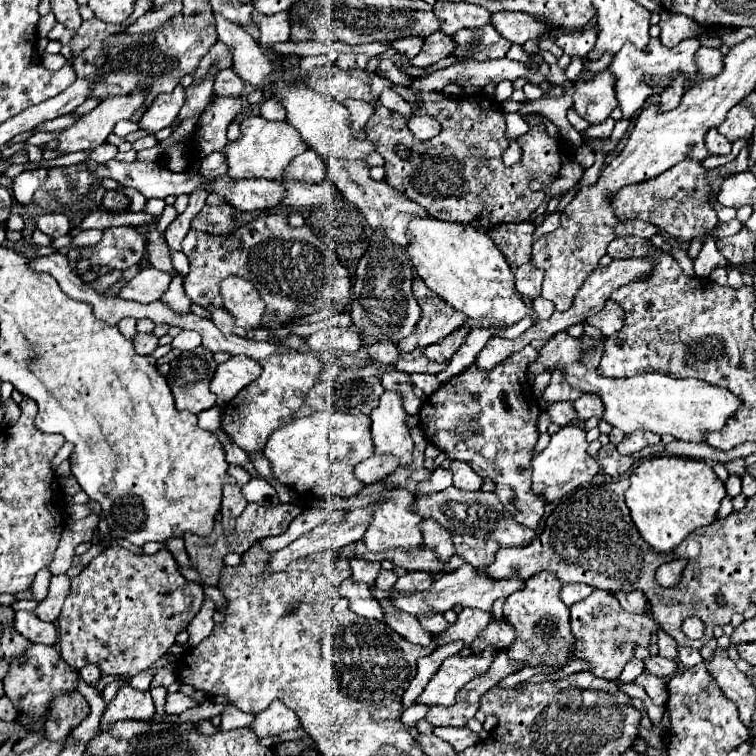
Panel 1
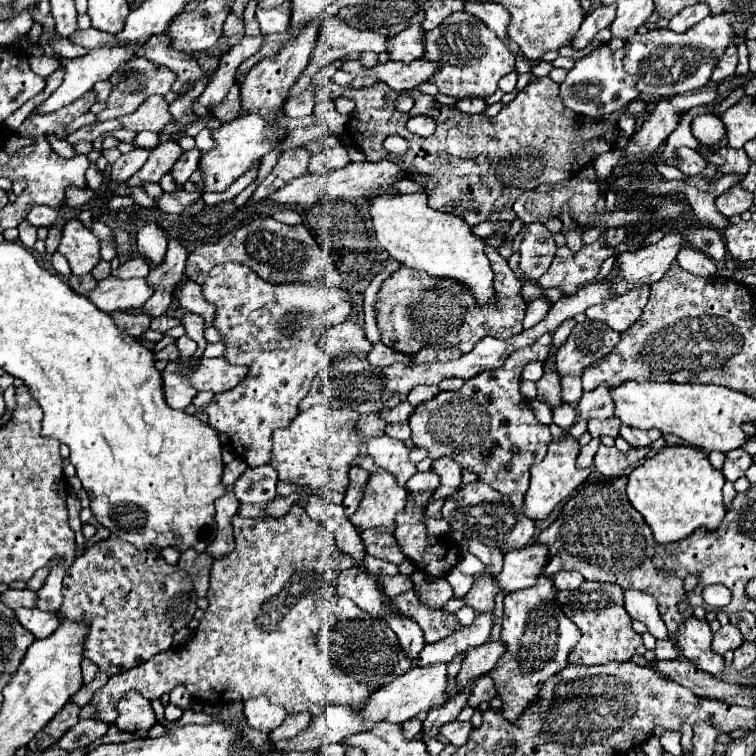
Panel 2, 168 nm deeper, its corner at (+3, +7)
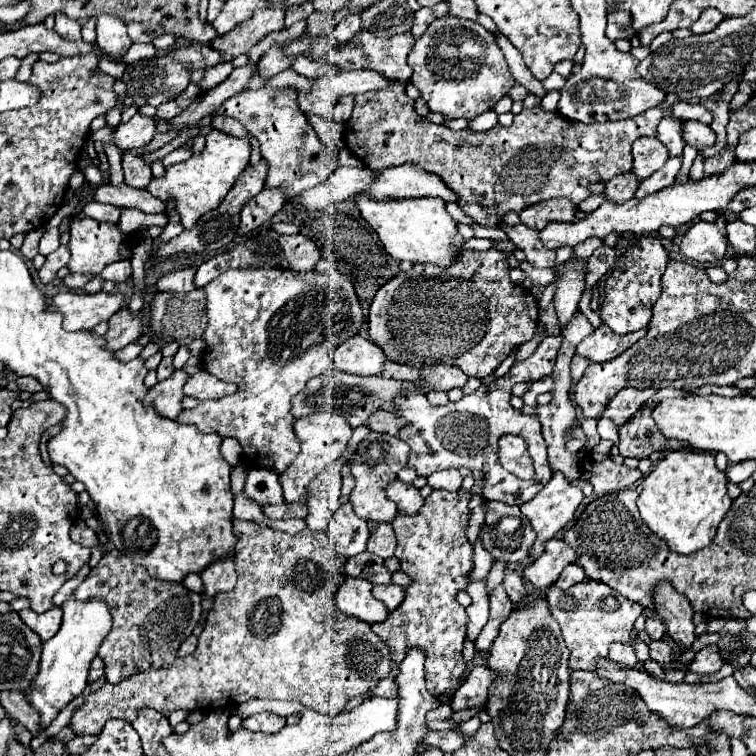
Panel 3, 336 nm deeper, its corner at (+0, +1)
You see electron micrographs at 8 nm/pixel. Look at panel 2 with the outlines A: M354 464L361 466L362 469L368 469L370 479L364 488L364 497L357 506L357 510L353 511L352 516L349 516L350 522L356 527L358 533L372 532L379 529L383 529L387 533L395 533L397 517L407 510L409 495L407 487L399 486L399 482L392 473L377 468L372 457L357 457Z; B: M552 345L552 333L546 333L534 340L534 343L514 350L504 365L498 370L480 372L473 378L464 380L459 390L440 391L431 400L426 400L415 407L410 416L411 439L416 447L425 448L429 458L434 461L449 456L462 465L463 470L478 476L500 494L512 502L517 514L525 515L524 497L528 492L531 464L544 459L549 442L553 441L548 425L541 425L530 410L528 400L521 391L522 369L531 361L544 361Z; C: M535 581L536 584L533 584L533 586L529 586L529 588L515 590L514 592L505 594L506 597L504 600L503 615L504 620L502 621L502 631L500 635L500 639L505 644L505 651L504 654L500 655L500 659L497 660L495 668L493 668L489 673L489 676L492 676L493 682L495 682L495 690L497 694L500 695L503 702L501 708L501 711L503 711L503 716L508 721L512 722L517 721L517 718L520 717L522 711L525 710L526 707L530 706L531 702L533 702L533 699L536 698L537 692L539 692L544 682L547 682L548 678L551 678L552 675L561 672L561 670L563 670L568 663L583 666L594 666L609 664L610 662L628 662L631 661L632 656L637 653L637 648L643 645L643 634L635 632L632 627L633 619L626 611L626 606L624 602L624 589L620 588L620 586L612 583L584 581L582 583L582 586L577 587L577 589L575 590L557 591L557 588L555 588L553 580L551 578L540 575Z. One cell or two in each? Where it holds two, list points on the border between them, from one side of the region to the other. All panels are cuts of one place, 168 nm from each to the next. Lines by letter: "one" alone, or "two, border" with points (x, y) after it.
A: one
B: one
C: two, border (557, 591), (556, 599), (563, 613), (580, 632), (579, 639), (567, 655), (568, 662)

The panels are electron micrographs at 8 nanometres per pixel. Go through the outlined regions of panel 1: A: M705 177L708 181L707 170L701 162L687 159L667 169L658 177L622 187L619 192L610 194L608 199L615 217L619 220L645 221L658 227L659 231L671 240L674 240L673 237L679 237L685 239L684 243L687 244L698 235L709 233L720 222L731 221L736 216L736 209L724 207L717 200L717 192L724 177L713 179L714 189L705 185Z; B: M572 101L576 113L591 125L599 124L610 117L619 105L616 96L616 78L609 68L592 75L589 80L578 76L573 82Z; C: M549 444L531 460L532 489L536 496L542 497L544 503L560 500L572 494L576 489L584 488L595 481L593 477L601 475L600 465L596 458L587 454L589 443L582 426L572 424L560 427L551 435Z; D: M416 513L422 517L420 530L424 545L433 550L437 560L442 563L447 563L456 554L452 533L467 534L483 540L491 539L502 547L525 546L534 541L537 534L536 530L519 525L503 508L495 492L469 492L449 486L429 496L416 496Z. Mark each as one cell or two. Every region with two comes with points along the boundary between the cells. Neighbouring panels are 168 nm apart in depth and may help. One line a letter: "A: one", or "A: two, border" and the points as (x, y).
A: two, border (716, 194), (713, 193), (709, 197), (709, 204), (716, 213), (719, 222)
B: one
C: one
D: two, border (422, 519), (432, 519), (451, 533)

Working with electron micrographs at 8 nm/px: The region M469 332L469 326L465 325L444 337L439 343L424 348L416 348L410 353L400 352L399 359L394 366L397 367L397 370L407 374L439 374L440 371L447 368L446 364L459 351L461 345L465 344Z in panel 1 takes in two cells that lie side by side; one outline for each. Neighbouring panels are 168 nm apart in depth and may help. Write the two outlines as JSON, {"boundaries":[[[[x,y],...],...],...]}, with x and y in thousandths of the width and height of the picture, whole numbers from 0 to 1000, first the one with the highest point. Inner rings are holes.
{"boundaries":[[[[618,430],[603,435],[601,440],[591,443],[581,454],[558,460],[560,470],[578,480],[591,481],[599,474],[599,470],[607,464],[610,456],[615,455],[620,439],[622,435]]],[[[550,460],[542,467],[529,466],[526,478],[521,481],[524,488],[538,493],[567,493],[567,496],[581,495],[582,491],[591,487],[591,483],[587,480],[578,480],[562,472],[558,466],[558,460]]]]}

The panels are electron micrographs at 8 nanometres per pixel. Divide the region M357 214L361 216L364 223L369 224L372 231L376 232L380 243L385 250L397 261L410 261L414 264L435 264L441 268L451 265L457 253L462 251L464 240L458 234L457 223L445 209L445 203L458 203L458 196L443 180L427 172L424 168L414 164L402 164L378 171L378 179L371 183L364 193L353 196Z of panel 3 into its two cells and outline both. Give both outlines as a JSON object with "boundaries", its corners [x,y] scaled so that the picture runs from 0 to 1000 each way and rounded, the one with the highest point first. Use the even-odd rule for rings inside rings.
{"boundaries":[[[[548,217],[500,226],[500,237],[483,254],[499,265],[578,261],[587,269],[606,269],[606,259],[578,230]]],[[[472,255],[467,259],[472,283],[478,286],[481,295],[488,296],[492,306],[497,307],[503,321],[507,323],[509,331],[525,345],[542,345],[548,349],[575,349],[583,354],[597,351],[602,344],[604,335],[611,332],[614,317],[606,310],[604,295],[594,284],[589,276],[586,265],[578,261],[556,261],[538,263],[504,263],[497,261],[487,261],[487,255]]]]}

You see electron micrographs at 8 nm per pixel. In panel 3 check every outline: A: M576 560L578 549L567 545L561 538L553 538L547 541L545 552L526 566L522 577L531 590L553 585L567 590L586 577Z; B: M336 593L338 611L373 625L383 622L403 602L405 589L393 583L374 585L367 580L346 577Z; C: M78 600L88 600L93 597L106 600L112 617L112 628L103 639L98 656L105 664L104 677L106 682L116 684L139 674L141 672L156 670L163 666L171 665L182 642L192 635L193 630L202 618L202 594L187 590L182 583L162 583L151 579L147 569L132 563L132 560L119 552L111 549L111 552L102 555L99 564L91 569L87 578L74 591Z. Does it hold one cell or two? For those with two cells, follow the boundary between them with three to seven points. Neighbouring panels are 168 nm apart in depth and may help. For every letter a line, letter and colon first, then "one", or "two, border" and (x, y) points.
A: two, border (575, 563), (570, 563), (560, 573), (554, 585)
B: two, border (374, 585), (371, 593), (390, 610)
C: one

